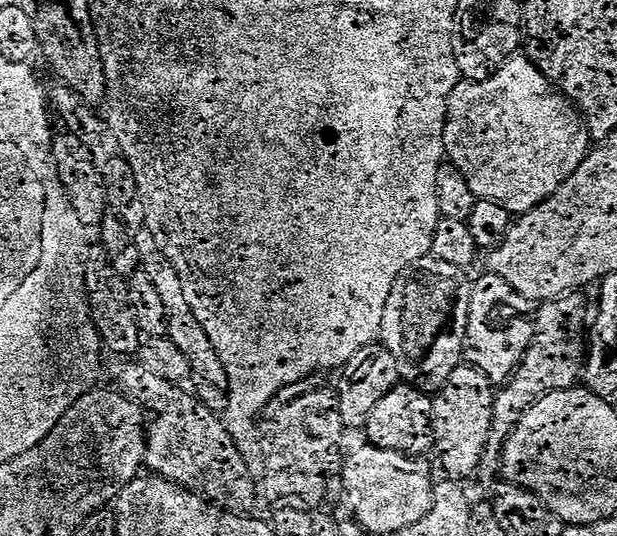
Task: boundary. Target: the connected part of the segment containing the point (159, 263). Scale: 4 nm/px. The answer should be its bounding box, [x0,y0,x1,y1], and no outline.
[141,249,229,387]

